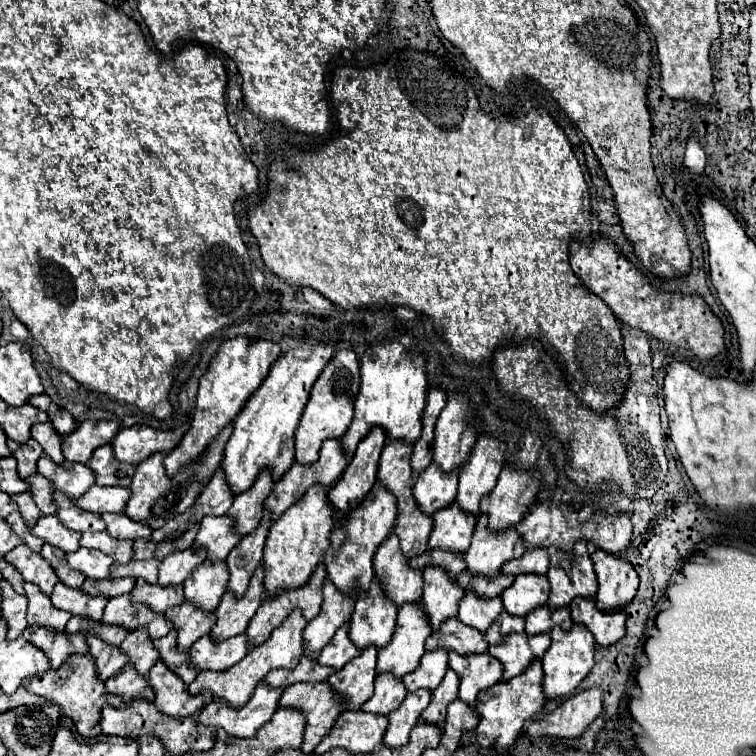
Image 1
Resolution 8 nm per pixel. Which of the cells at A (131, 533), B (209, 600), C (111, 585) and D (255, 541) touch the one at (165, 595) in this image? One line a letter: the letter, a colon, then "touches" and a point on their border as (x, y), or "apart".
A: apart
B: touches (183, 593)
C: touches (133, 587)
D: apart

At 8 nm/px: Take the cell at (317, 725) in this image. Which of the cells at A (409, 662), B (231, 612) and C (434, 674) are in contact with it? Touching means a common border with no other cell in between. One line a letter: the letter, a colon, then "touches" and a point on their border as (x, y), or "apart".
A: apart
B: apart
C: apart

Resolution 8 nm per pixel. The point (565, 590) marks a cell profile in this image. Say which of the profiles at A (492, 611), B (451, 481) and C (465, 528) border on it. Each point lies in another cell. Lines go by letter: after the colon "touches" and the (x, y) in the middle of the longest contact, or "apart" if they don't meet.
A: apart
B: apart
C: apart

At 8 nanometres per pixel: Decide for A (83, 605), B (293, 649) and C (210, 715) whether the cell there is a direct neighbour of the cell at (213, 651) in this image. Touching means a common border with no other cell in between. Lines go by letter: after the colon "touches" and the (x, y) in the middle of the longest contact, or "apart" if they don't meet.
A: apart
B: touches (227, 668)
C: apart

